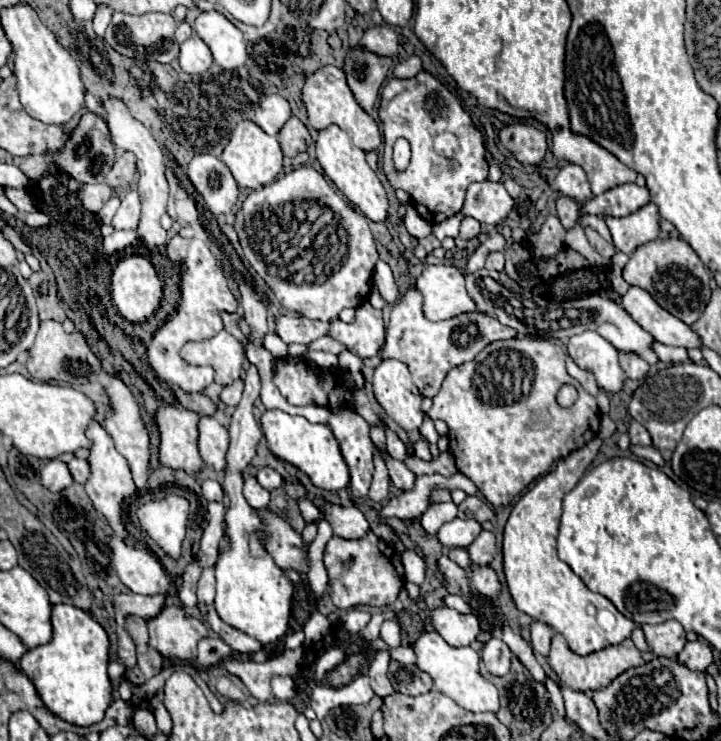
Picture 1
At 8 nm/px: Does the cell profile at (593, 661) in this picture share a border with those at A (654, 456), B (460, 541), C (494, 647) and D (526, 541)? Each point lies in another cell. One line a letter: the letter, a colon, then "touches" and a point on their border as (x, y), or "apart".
A: apart
B: apart
C: apart
D: touches (590, 653)

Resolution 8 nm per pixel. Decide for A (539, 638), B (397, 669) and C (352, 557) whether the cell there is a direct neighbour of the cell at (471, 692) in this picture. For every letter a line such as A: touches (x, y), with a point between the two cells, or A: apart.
A: apart
B: touches (425, 673)
C: apart

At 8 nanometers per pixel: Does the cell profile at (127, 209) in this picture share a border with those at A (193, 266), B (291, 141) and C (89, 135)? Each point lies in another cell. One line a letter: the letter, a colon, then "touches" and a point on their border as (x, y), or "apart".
A: apart
B: apart
C: apart

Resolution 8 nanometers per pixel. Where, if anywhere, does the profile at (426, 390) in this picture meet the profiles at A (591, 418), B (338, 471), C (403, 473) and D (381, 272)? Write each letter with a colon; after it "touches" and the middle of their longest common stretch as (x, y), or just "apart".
A: touches (470, 361)
B: apart
C: apart
D: touches (395, 300)

